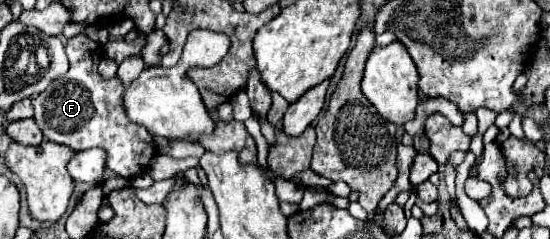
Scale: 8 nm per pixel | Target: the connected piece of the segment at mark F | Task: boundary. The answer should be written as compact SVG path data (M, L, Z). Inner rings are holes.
M80 34L68 40L66 54L70 60L70 70L64 78L54 80L42 94L32 98L34 120L42 134L50 142L66 144L72 150L90 150L94 146L104 148L108 154L108 168L122 178L134 178L144 172L150 160L156 156L154 138L148 130L134 124L126 116L124 108L124 88L118 78L100 78L96 66L102 58L102 48L98 42Z

